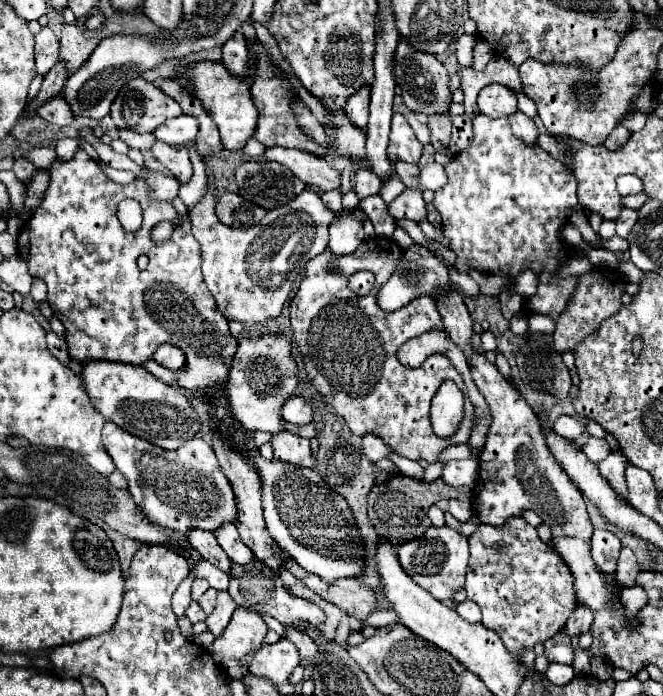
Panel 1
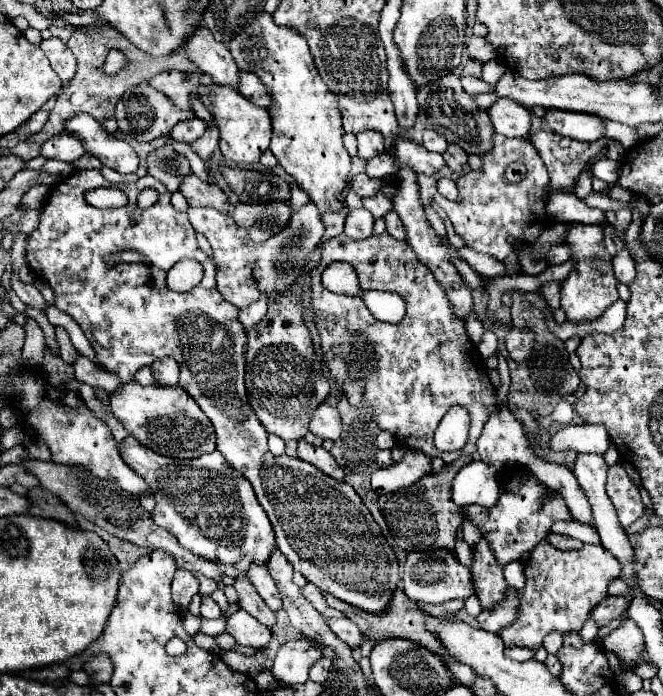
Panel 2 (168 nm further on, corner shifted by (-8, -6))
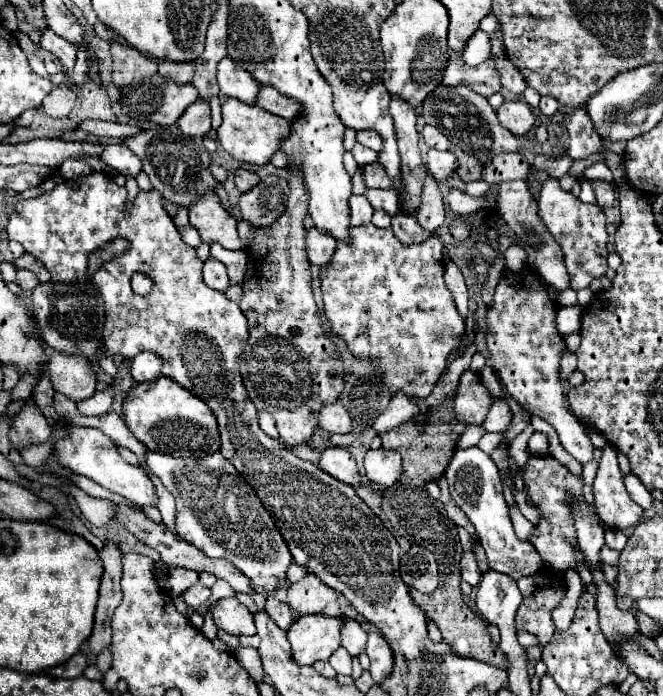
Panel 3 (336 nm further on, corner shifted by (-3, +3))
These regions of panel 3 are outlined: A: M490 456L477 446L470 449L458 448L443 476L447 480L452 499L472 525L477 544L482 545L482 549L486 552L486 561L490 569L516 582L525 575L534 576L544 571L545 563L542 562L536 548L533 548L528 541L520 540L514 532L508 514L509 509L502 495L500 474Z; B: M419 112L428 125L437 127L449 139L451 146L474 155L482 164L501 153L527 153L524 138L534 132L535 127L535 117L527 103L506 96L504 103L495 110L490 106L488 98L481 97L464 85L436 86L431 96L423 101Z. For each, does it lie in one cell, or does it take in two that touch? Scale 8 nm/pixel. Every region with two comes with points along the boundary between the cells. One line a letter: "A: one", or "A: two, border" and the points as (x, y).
A: one
B: two, border (496, 110), (499, 122), (511, 132), (523, 138)

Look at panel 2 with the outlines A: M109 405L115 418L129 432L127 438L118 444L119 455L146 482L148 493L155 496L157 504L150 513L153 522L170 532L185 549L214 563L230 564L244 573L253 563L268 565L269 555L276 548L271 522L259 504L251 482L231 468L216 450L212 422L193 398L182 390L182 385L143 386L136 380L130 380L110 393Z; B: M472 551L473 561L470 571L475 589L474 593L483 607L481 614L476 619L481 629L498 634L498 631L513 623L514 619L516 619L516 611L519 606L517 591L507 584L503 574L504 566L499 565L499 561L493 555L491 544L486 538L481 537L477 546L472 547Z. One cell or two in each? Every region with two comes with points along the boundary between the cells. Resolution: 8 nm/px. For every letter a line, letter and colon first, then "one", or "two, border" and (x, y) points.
A: two, border (129, 435), (158, 453), (177, 458), (197, 457), (215, 450)
B: two, border (510, 588), (496, 606), (491, 610), (483, 610)

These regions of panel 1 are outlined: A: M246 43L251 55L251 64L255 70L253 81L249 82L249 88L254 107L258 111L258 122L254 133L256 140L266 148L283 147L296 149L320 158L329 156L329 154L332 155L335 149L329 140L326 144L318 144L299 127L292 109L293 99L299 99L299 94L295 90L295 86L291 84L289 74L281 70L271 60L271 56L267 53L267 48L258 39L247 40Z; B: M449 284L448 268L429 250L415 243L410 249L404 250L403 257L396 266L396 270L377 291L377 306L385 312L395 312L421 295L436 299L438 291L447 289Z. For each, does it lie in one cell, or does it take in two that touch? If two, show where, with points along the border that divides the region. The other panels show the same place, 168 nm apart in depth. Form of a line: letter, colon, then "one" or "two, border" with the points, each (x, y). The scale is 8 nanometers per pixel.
A: one
B: one

